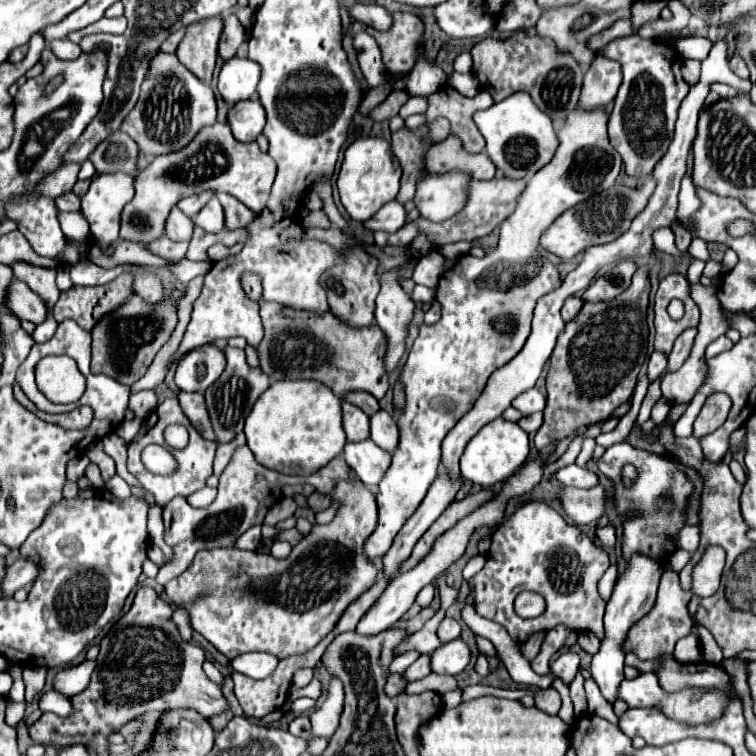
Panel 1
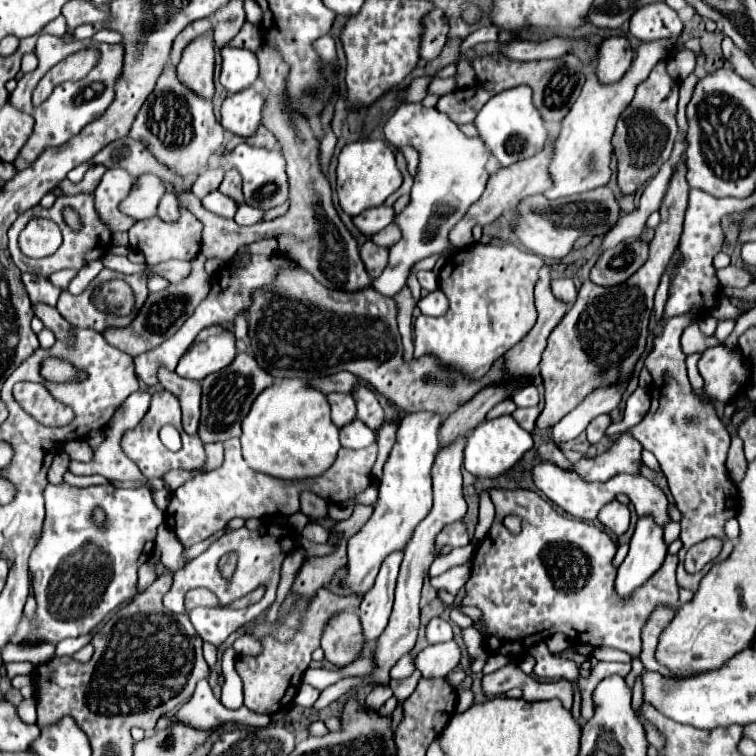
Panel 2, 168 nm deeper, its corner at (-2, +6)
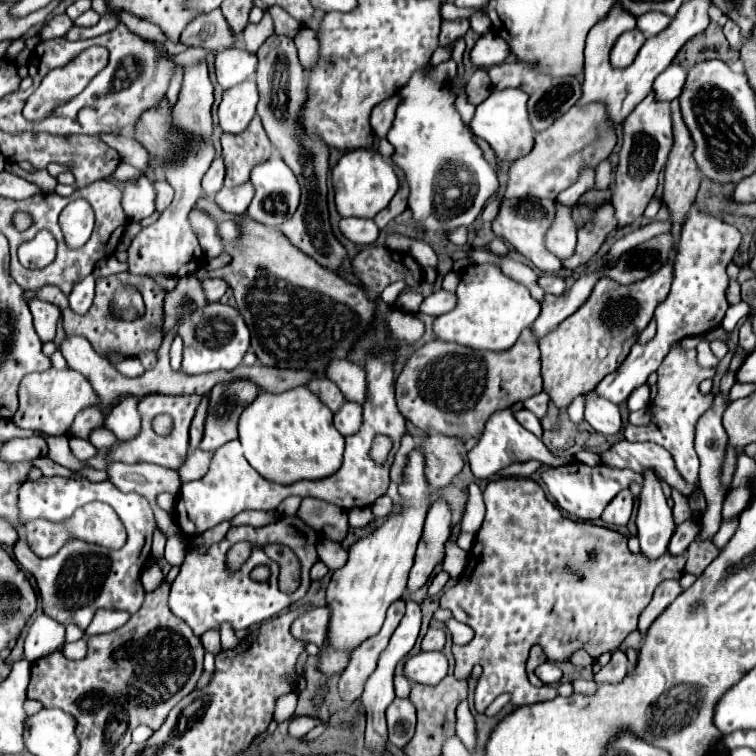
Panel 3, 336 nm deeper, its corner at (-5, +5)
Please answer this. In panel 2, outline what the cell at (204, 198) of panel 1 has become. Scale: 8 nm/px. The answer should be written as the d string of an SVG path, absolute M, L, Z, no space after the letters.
M207 168L207 170L203 170L201 174L199 174L199 178L193 182L193 186L191 186L191 190L193 190L193 194L197 196L197 198L205 198L209 192L213 192L213 190L217 190L219 188L219 184L221 184L221 180L223 180L223 174L225 174L225 170L221 170L221 168Z

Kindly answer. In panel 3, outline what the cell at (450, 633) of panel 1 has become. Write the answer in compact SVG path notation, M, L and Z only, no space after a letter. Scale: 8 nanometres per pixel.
M430 627L422 639L422 651L442 651L446 645L446 631L442 627Z

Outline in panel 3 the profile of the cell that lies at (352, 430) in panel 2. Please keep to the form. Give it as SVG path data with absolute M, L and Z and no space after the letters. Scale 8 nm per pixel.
M346 401L344 407L334 415L334 425L344 437L356 435L362 427L362 407Z

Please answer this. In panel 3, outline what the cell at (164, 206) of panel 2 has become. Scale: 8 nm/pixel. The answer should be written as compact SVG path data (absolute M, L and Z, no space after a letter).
M156 181L154 187L156 187L156 193L158 193L158 195L156 195L156 211L162 213L162 211L172 203L174 191L172 191L172 187L170 187L166 181Z

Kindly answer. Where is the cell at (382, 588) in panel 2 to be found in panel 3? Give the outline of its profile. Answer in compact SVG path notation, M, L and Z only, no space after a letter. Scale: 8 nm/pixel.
M398 599L388 607L382 629L364 643L360 643L350 653L350 663L338 679L338 693L344 701L356 701L360 697L360 691L364 689L364 679L368 679L368 675L376 669L376 659L380 651L388 645L402 615L404 615L404 599Z

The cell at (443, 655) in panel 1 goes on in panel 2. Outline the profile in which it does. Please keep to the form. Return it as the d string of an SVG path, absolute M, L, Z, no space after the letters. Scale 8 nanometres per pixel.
M449 640L421 650L415 658L415 668L425 678L443 678L459 664L459 658L461 658L459 646L453 640Z

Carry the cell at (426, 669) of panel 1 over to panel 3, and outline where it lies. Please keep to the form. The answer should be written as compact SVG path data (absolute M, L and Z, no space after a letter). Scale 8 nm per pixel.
M394 699L386 711L388 719L388 739L396 747L404 747L408 739L414 735L416 727L416 709L410 699Z

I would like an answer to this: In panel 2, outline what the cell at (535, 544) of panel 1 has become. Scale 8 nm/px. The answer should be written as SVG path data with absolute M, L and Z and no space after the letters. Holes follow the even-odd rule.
M491 488L489 494L495 504L495 520L471 558L471 576L465 584L461 606L475 606L481 610L487 652L501 652L509 656L511 662L501 670L483 676L483 694L487 698L495 698L511 688L521 688L523 700L527 702L559 698L565 708L571 708L573 686L569 682L539 682L525 676L519 668L519 658L525 656L529 648L523 644L521 648L503 646L513 646L525 640L529 644L539 644L561 632L571 642L585 642L593 648L609 646L631 656L639 656L641 628L649 614L661 604L673 608L679 606L679 586L675 582L677 556L669 554L653 578L633 592L633 598L621 598L615 592L617 568L613 566L617 544L607 532L593 524L559 514L547 500L531 490ZM509 514L517 514L525 522L523 532L517 536L501 524Z

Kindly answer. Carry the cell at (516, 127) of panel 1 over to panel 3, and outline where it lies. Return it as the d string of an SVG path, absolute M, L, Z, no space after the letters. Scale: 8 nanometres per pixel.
M504 89L504 91L492 91L492 95L476 107L476 115L470 123L470 129L474 131L476 137L484 139L492 147L492 151L496 153L496 157L500 161L512 163L512 161L528 155L534 147L536 131L528 119L526 103L528 103L528 95L524 91Z

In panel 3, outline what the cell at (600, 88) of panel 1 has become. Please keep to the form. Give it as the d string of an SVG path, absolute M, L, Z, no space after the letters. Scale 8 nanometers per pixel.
M632 29L628 33L622 33L616 39L616 43L614 43L612 51L610 51L610 63L612 63L612 67L624 69L624 67L632 65L632 61L638 55L640 47L644 45L644 41L646 41L646 37L640 35L640 31L636 31L636 29Z

